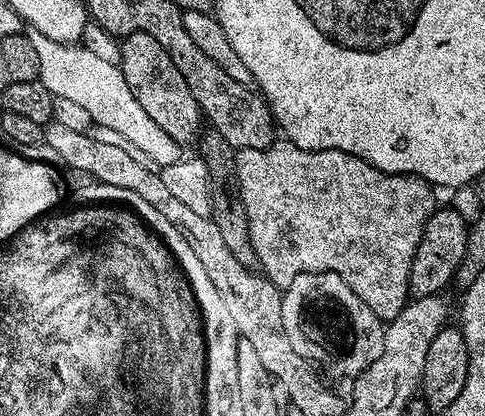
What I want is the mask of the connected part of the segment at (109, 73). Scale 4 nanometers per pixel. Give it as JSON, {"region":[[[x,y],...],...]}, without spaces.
{"region":[[[30,31],[29,37],[40,61],[37,80],[49,89],[51,95],[68,97],[74,104],[85,108],[93,124],[107,126],[120,133],[125,140],[132,141],[137,149],[155,162],[158,169],[184,158],[183,144],[172,141],[172,137],[168,137],[168,133],[164,133],[164,129],[160,129],[160,125],[144,113],[132,89],[128,89],[128,81],[124,81],[124,73],[117,62],[109,63],[83,45],[57,43],[39,31]]]}

